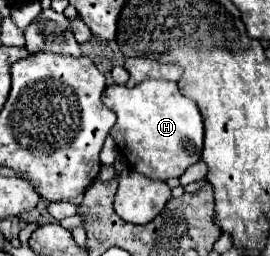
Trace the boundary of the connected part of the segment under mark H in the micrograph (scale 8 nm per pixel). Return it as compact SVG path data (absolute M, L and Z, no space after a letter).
M146 79L134 87L110 85L102 101L118 115L110 135L134 171L150 179L166 181L180 177L192 163L202 159L204 121L198 105L180 93L178 83Z

